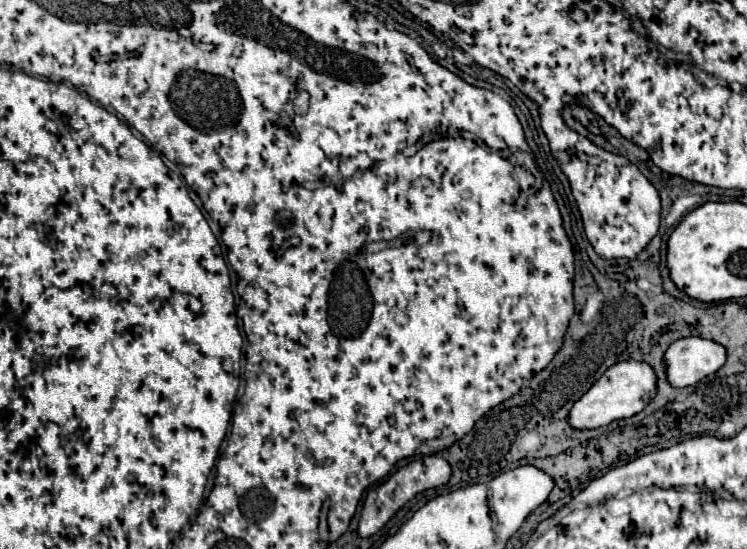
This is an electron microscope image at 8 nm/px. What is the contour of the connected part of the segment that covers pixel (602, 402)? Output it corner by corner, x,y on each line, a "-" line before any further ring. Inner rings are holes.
634,360
618,362
610,366
580,400
574,402
570,416
568,416
568,424
578,430
592,430
592,428
608,426
614,420
632,418
634,414
642,412
644,406
650,402
650,392
654,398
656,374
648,364
634,362

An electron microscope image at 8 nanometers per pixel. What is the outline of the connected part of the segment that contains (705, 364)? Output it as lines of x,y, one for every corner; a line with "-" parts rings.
690,336
674,340
664,352
662,362
668,382
674,388
684,388
714,374
726,362
726,350
712,340

